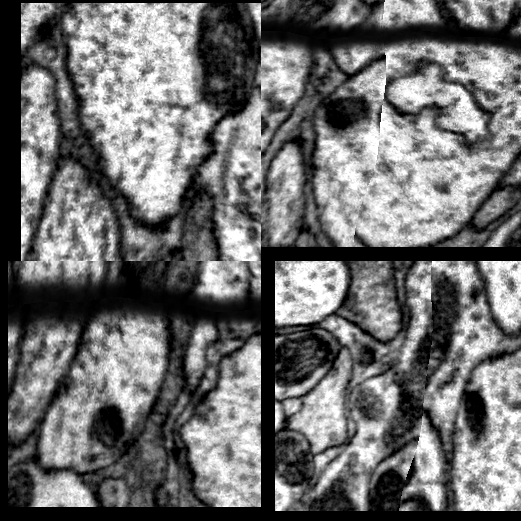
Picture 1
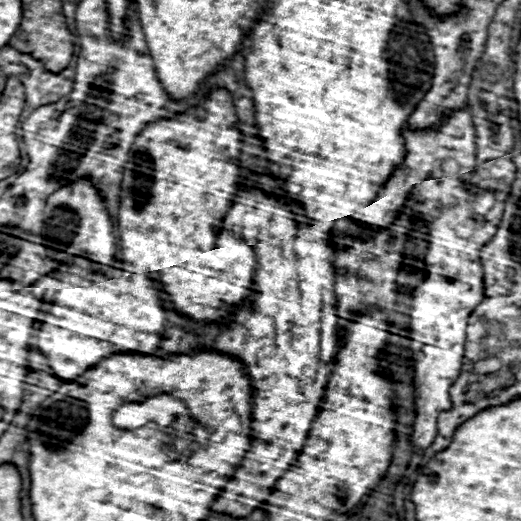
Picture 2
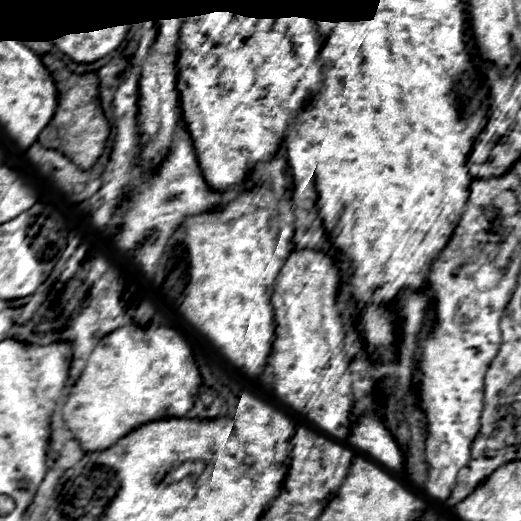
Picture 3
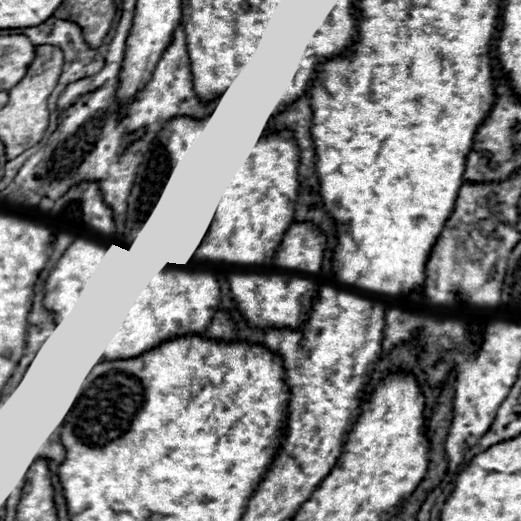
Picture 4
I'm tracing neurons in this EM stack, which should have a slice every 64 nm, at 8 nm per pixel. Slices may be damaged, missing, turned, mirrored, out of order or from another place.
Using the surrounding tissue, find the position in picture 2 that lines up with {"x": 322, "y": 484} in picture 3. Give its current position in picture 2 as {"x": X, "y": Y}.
{"x": 281, "y": 453}

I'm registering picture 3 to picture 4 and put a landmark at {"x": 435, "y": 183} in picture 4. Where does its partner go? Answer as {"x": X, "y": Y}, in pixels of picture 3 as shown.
{"x": 444, "y": 195}

